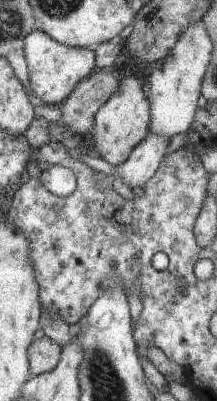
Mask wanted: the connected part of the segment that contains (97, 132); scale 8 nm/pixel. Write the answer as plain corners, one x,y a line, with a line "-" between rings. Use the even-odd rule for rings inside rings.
137,76
121,78
120,91
112,97
96,113
93,125
89,130
93,139
93,150
99,154
103,162
116,167
125,163
131,155
133,148
144,140
151,120
151,106
143,93
143,84

